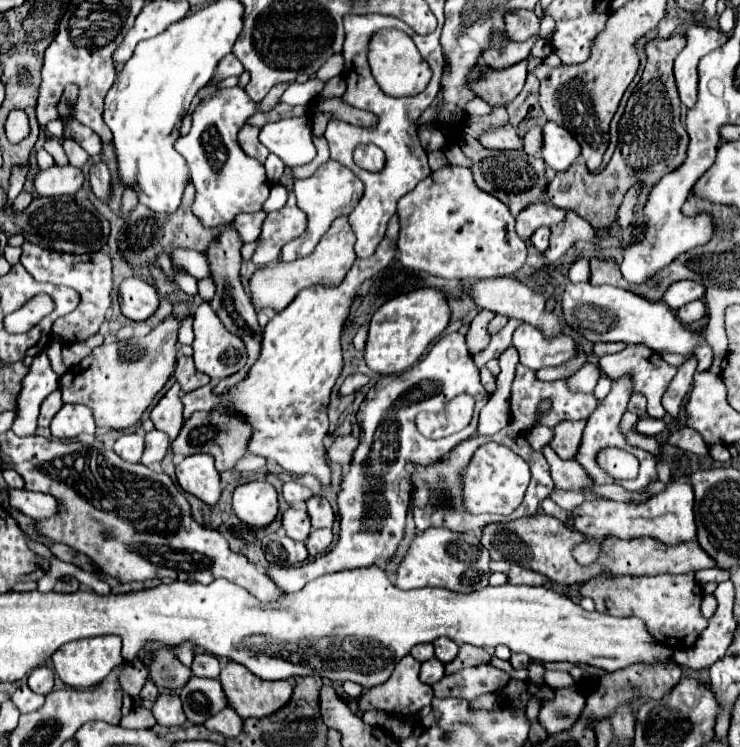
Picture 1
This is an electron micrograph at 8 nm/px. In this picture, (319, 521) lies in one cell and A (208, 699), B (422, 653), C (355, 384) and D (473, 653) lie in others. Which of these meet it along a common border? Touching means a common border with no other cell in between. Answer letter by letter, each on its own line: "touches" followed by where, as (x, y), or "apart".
A: apart
B: apart
C: apart
D: apart

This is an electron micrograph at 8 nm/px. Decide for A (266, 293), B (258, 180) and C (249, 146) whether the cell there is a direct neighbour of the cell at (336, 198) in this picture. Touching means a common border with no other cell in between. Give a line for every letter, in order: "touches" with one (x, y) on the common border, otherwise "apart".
A: touches (316, 243)
B: apart
C: apart

